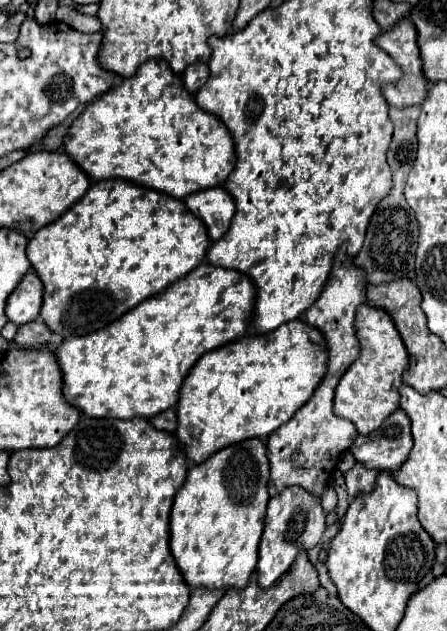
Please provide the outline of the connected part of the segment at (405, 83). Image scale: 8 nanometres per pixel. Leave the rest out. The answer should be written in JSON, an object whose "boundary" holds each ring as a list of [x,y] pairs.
{"boundary":[[[409,18],[399,20],[399,24],[395,24],[393,30],[383,32],[377,40],[377,46],[383,48],[393,60],[395,64],[403,70],[403,78],[395,84],[395,86],[387,86],[383,88],[383,96],[389,102],[389,106],[393,108],[409,108],[409,106],[421,106],[429,94],[429,80],[423,74],[423,60],[421,60],[421,50],[417,44],[417,32],[413,28],[413,22]]]}

